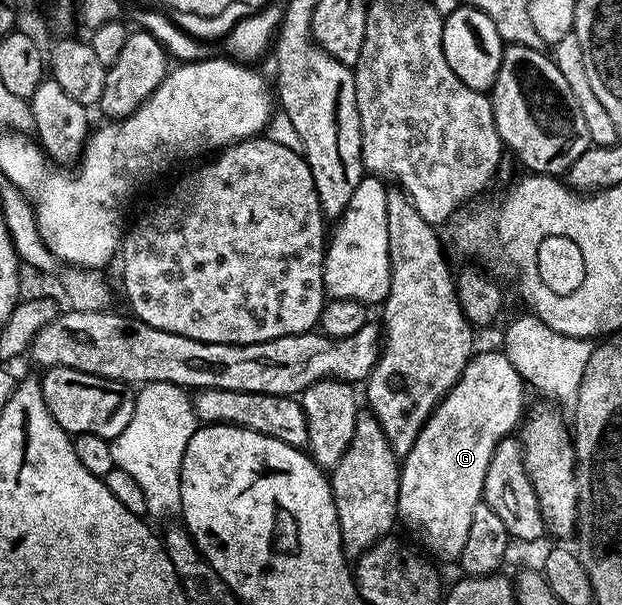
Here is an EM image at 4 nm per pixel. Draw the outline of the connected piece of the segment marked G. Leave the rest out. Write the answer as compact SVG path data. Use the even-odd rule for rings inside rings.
M501 350L481 352L479 351L471 356L469 362L464 366L460 378L452 386L450 393L434 407L434 413L428 418L420 438L416 438L416 446L412 446L410 453L401 461L398 473L398 520L401 523L406 523L440 559L451 560L451 562L457 561L458 555L464 550L464 541L467 540L468 530L472 527L472 510L476 510L476 506L483 503L484 474L488 474L488 462L492 458L492 450L505 436L511 435L521 425L524 413L528 408L528 403L526 404L527 385L524 383L522 375L516 370L516 366L512 366L512 362L508 362L505 352Z

